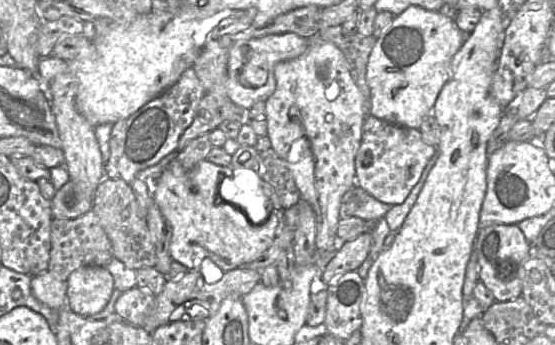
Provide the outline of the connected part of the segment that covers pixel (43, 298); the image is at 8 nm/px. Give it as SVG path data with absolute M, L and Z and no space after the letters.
M48 271L32 276L30 288L38 301L53 310L67 305L66 281L58 280Z

